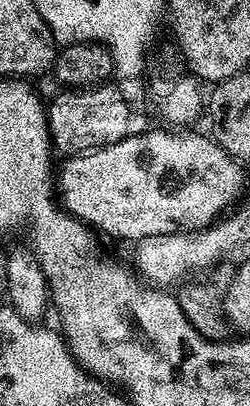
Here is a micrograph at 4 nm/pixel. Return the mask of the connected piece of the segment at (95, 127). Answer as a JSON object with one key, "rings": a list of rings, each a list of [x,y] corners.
{"rings":[[[111,85],[62,89],[48,103],[49,142],[65,153],[85,153],[107,147],[131,134],[130,107],[126,99]]]}

